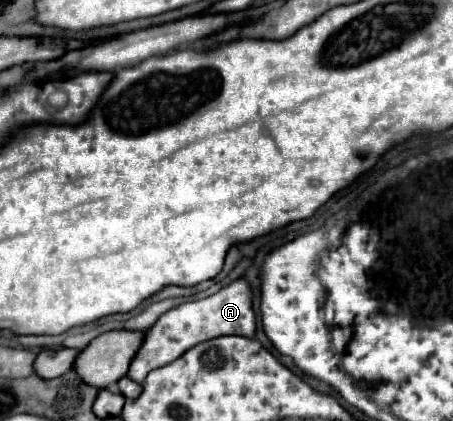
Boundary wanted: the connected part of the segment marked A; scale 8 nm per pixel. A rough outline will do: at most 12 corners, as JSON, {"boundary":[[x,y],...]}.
{"boundary":[[239,278],[165,312],[145,332],[127,378],[143,382],[189,348],[253,338],[253,292]]}

